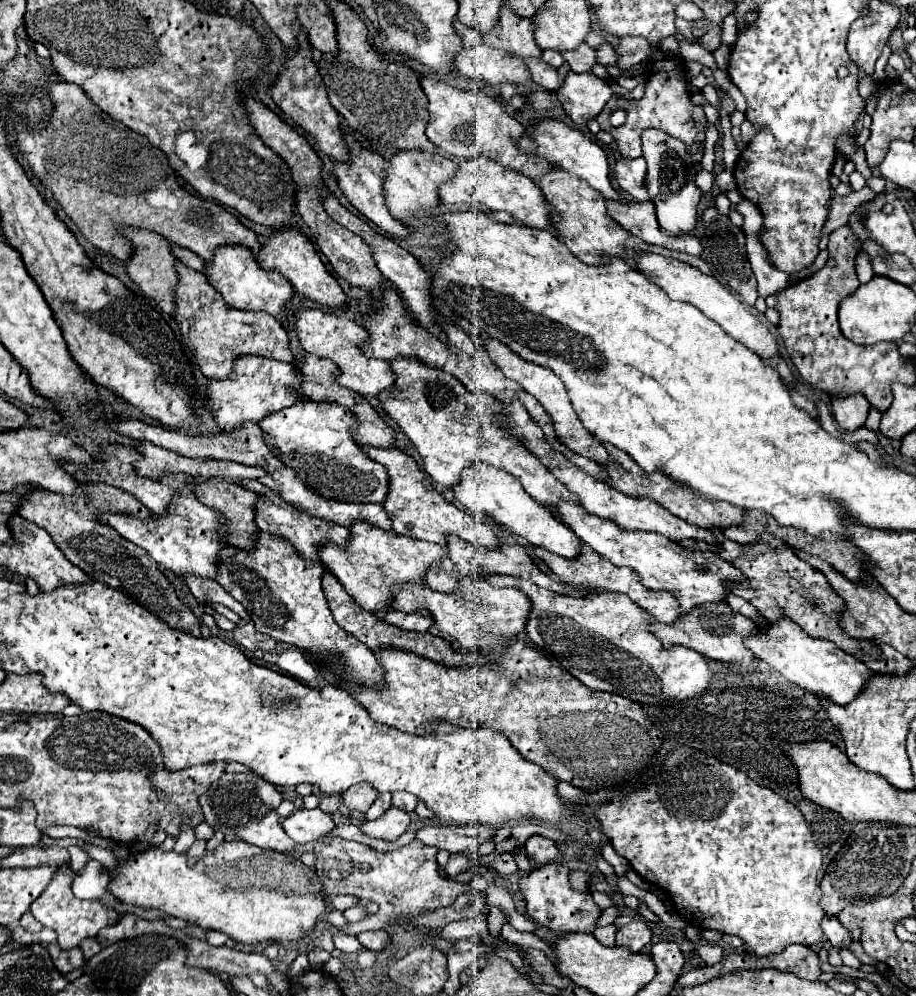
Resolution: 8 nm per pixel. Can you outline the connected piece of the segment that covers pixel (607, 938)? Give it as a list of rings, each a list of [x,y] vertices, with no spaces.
[[[606,925],[606,927],[596,927],[592,935],[594,935],[602,945],[614,947],[614,933],[616,933],[616,927],[614,927],[614,925]]]

